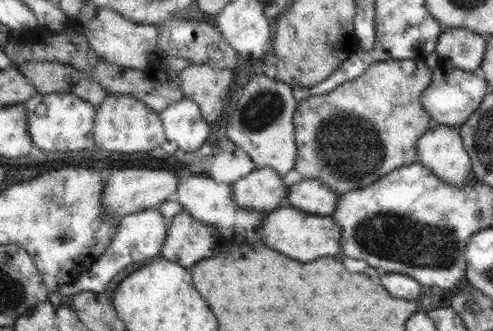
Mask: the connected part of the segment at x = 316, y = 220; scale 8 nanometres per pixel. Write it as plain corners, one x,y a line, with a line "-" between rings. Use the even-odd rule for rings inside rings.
287,203
264,215
260,231
263,237
269,237
271,249
295,261
307,263
317,257
336,257
340,251
340,230
331,217
307,214

